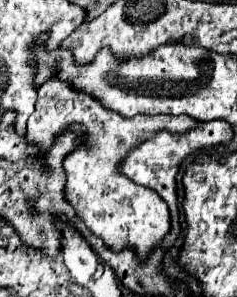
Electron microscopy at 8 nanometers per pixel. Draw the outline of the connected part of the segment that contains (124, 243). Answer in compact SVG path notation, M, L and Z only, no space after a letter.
M53 73L41 87L39 87L39 101L35 105L35 113L29 117L27 123L27 141L35 147L39 145L39 151L49 151L53 141L61 135L67 133L71 129L71 125L83 125L85 133L81 137L77 137L77 143L73 147L73 151L63 159L63 169L67 175L67 183L65 183L65 199L69 205L73 205L77 217L89 227L89 231L97 237L103 239L103 243L113 251L113 253L121 253L123 249L133 249L135 257L139 259L139 263L145 263L153 249L165 239L165 235L171 231L171 213L169 207L163 199L159 199L157 191L143 187L143 185L135 185L135 181L131 181L129 177L125 177L123 173L119 173L121 161L125 161L125 157L137 149L143 141L149 141L151 137L155 137L161 129L167 129L169 133L187 133L189 129L195 129L199 125L199 121L193 121L187 115L155 115L155 117L147 117L147 115L135 115L135 117L123 117L117 111L111 111L107 107L103 107L103 103L99 99L95 99L93 95L75 89L69 81L61 79L57 73Z

